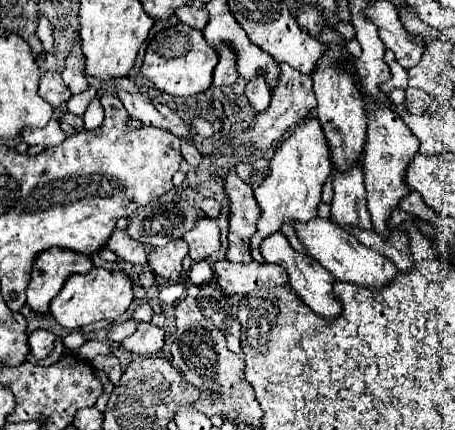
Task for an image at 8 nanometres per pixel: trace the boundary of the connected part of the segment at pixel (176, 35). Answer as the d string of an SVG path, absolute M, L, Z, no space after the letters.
M175 24L159 32L147 46L141 74L147 76L161 92L171 96L195 96L205 92L213 82L213 68L217 64L217 52L207 44L203 32L195 32L185 24Z

